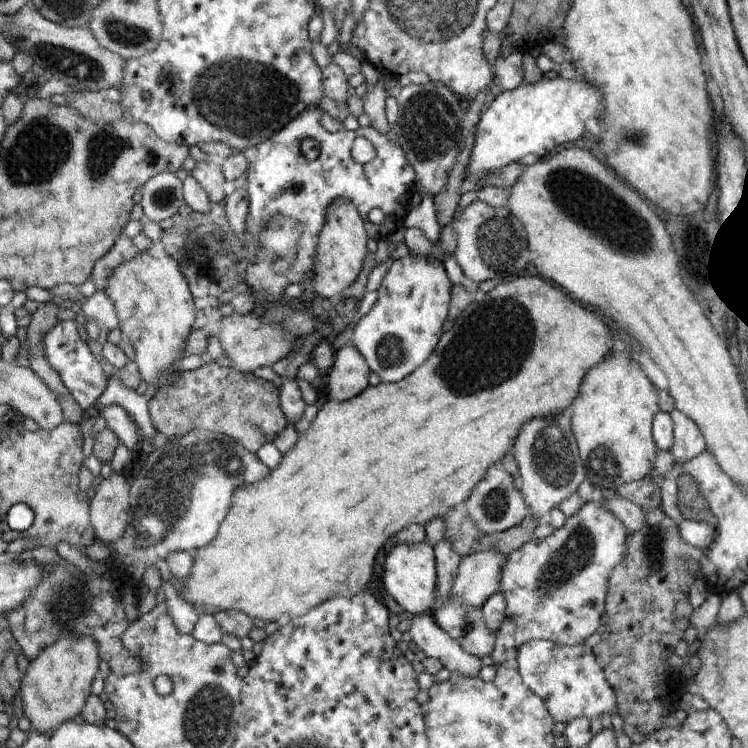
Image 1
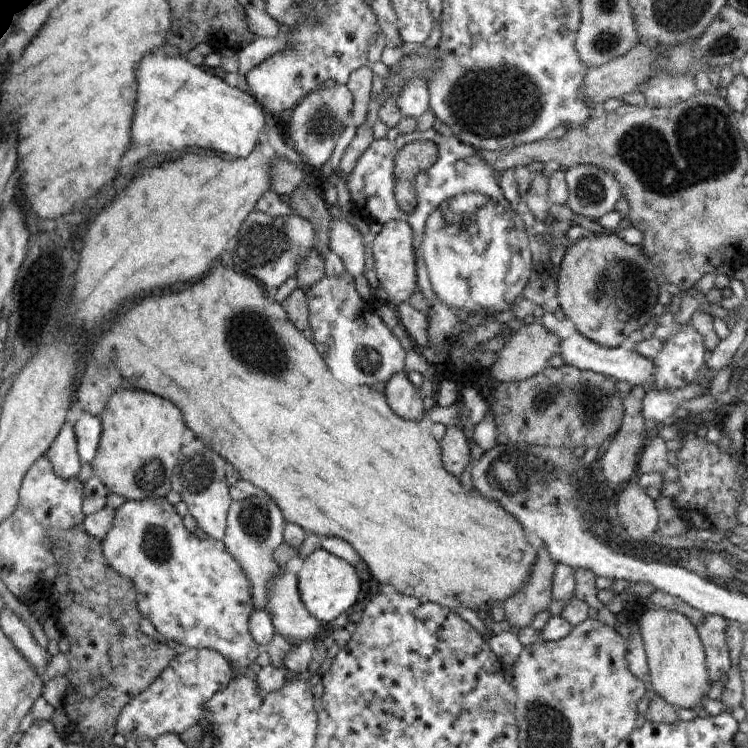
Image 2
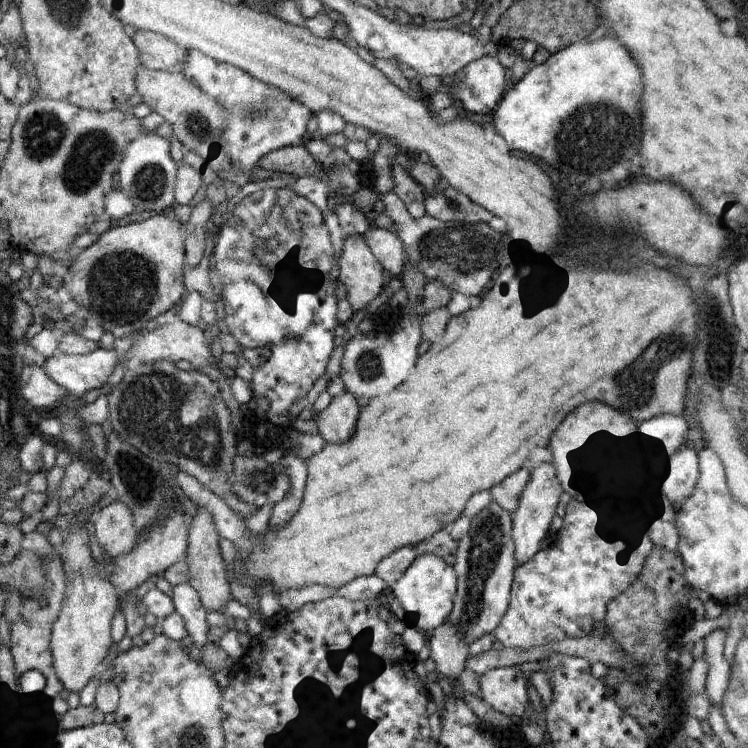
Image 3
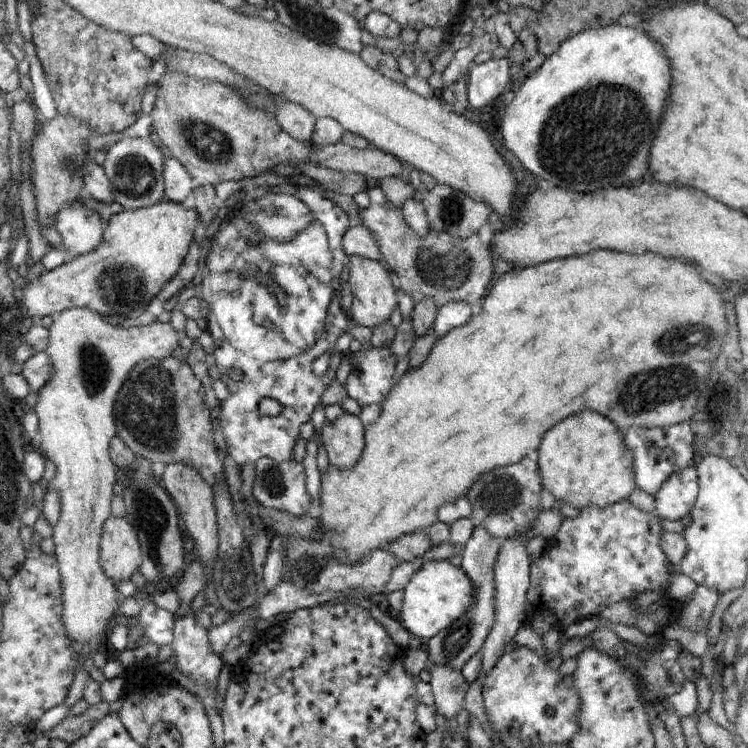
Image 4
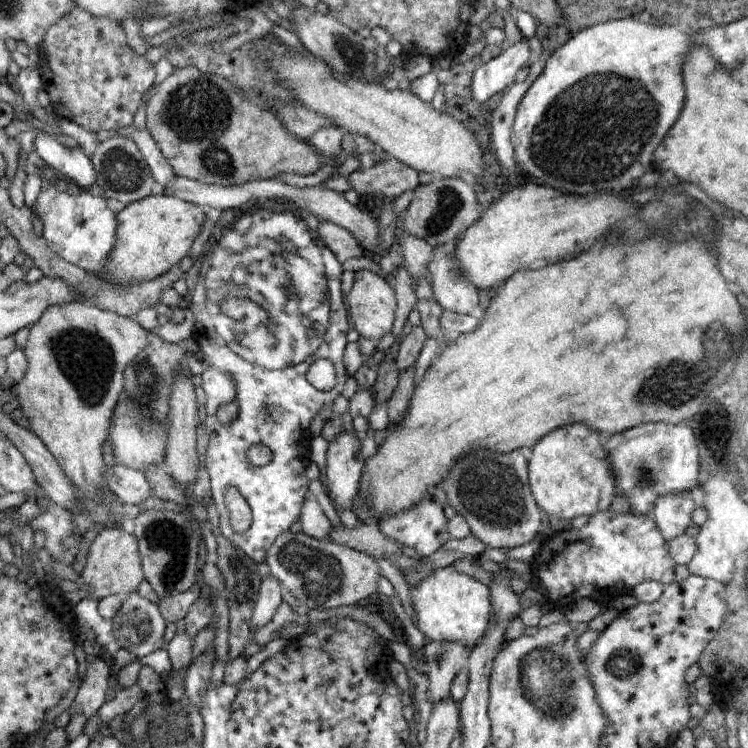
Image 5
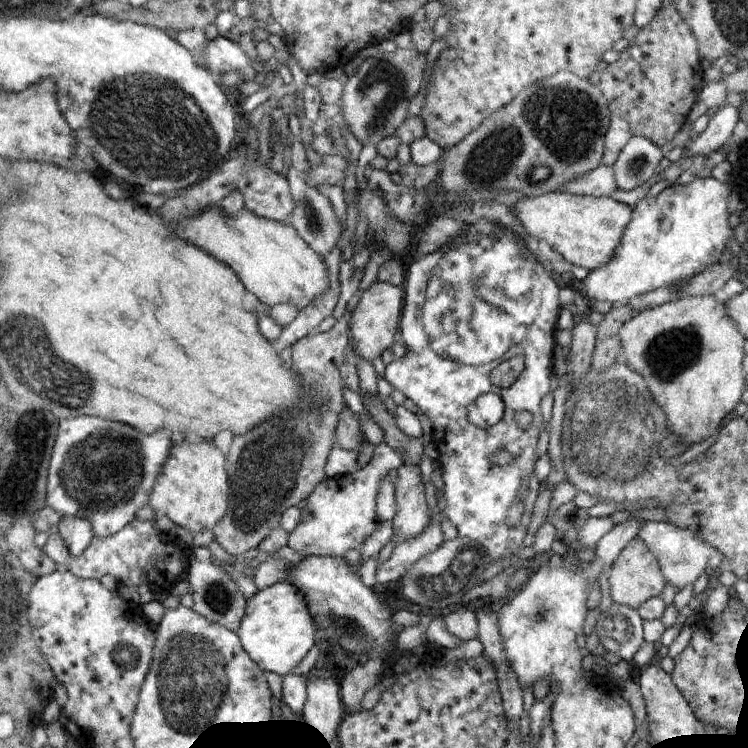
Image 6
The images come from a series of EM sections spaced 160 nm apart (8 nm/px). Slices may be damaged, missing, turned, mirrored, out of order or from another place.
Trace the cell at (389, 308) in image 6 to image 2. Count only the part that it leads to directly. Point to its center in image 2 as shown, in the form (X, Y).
(394, 259)

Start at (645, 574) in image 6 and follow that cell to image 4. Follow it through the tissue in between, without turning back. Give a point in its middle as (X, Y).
(120, 553)

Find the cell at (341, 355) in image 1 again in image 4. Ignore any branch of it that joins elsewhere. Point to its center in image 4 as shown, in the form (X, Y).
(345, 437)

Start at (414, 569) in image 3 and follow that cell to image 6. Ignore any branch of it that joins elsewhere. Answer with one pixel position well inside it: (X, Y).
(275, 633)

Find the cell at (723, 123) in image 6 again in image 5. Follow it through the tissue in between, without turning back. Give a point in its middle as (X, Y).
(75, 165)

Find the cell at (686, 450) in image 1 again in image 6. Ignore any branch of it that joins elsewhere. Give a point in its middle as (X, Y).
(76, 534)

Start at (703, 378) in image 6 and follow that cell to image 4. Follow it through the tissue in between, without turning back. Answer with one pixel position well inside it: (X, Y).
(90, 359)

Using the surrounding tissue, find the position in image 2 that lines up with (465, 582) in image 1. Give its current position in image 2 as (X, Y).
(282, 582)

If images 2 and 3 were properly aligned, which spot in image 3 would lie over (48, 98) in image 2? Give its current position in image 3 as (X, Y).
(699, 98)

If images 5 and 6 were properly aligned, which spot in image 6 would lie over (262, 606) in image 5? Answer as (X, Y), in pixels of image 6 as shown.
(485, 606)

